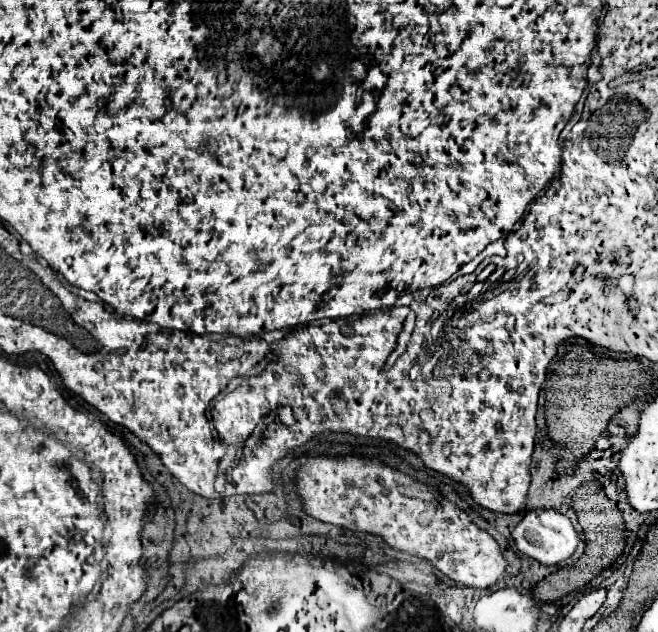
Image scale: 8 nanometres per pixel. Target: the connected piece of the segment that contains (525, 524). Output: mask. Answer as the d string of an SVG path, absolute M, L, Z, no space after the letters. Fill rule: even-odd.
M537 510L537 512L529 512L515 526L515 530L511 532L511 540L523 556L534 559L543 566L557 566L575 552L577 544L581 542L581 536L575 532L571 520L567 516L563 516L555 510ZM529 522L531 528L529 528Z

